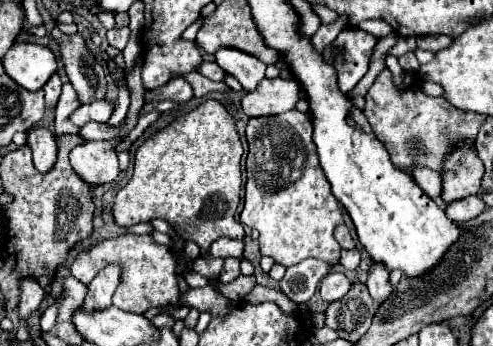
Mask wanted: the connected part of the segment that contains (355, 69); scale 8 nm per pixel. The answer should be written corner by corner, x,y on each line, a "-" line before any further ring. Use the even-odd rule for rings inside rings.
346,28
322,52
326,62
336,68
338,86
344,94
348,94
358,84
358,80
366,74
376,42
378,42
376,36
360,28

